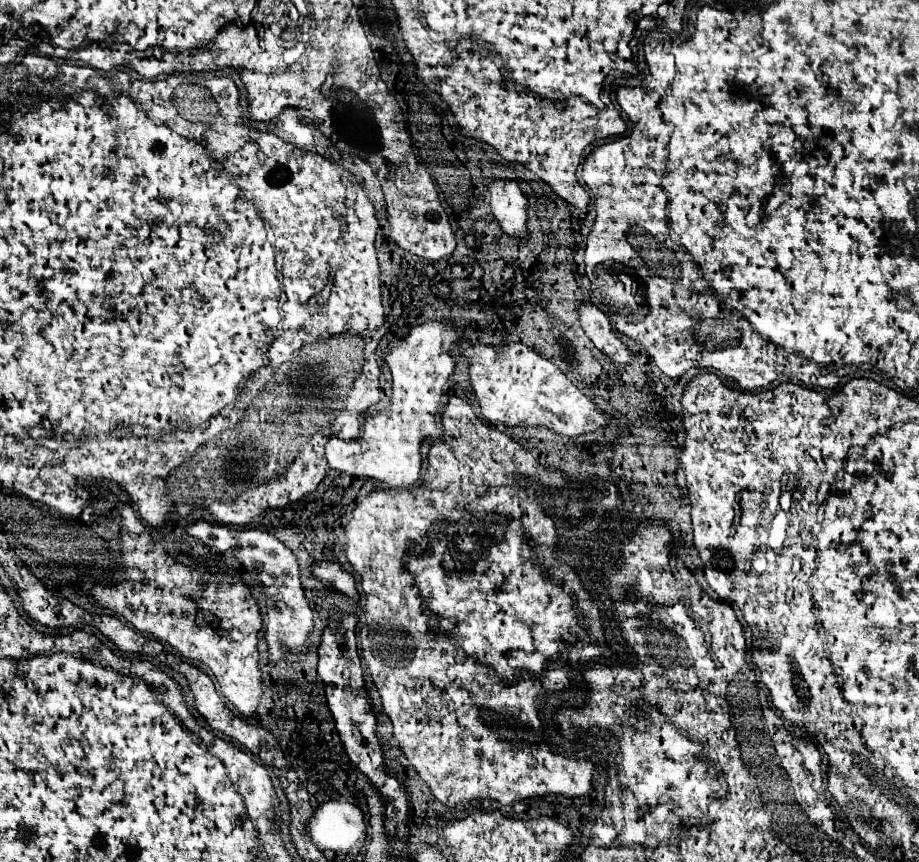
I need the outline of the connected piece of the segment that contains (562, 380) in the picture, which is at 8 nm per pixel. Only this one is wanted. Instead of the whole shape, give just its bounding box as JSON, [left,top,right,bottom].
[460,343,610,435]

